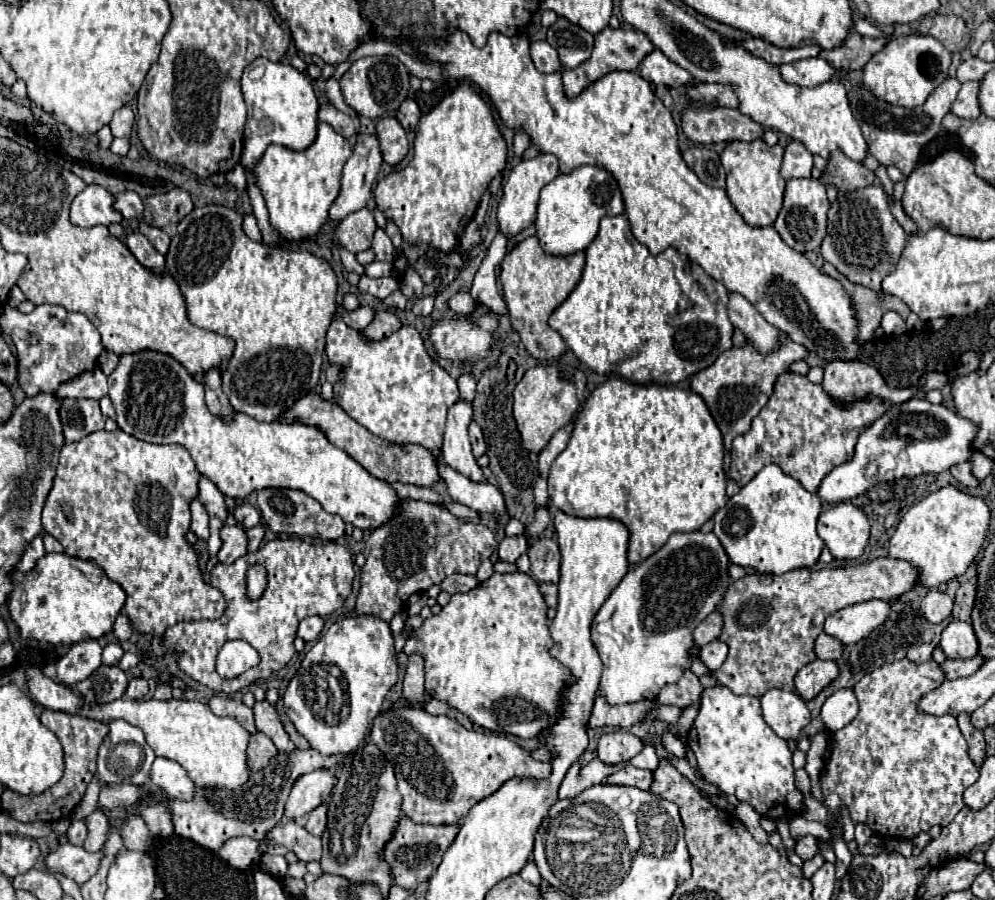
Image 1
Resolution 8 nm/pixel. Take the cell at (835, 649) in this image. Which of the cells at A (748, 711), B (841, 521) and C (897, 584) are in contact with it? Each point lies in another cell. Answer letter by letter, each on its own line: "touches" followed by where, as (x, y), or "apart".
A: apart
B: apart
C: touches (814, 644)

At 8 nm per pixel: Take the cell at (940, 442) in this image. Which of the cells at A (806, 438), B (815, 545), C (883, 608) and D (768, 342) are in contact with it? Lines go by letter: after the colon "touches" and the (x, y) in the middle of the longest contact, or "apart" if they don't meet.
A: touches (854, 448)
B: touches (819, 499)
C: apart
D: apart

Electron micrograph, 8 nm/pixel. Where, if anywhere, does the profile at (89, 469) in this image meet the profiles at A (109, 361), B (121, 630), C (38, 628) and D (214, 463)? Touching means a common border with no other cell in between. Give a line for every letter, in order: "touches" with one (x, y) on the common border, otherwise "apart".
A: apart
B: touches (129, 619)
C: touches (104, 573)
D: touches (164, 443)

